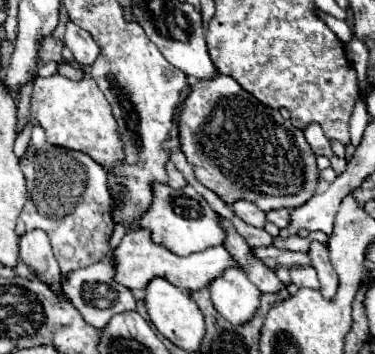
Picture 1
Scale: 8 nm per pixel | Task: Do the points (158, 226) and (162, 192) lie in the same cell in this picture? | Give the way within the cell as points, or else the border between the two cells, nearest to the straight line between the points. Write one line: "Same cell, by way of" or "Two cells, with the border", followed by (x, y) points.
Same cell, by way of (159, 210)

